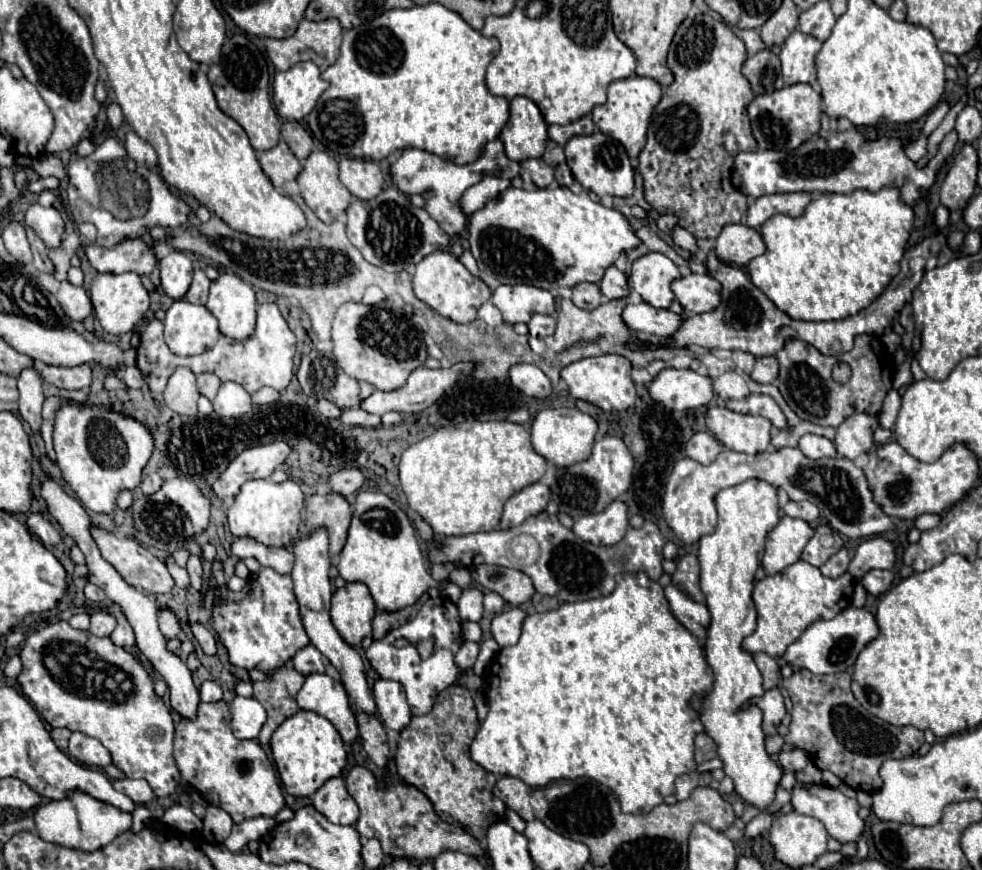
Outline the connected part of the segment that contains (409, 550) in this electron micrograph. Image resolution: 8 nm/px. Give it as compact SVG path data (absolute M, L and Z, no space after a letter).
M358 491L354 499L354 515L348 541L340 553L338 571L344 581L366 583L376 605L384 611L398 611L414 605L428 587L439 588L453 602L458 601L462 594L462 589L456 584L445 580L438 586L439 583L430 577L412 523L400 505L382 491Z

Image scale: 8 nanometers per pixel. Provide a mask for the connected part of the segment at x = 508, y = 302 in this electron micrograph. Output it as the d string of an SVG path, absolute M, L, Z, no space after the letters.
M500 285L492 293L492 303L502 311L508 323L528 323L534 313L554 313L554 297L546 289L534 285Z

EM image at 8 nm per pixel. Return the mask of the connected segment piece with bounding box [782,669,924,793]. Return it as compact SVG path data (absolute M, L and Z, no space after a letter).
M806 669L794 671L782 681L794 707L792 721L784 741L804 749L818 769L832 771L856 791L876 793L882 787L878 775L886 759L902 759L912 755L924 743L924 733L912 725L890 725L866 711L850 691L850 675L814 675Z

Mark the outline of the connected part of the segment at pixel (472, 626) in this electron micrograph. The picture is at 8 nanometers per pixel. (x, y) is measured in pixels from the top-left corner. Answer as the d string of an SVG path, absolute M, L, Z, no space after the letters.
M464 621L464 623L462 623L462 635L464 635L464 639L468 639L468 641L480 641L480 639L482 639L480 625L478 625L478 623L470 623L470 621Z

